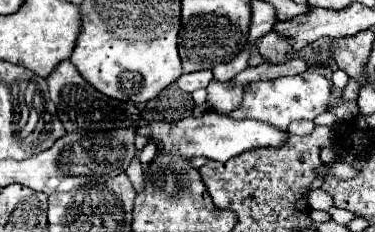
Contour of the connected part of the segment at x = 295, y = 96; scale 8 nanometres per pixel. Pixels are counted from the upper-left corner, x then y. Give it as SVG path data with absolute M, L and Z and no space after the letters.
M305 71L305 73L295 75L295 77L279 77L279 79L257 81L257 83L247 85L243 103L235 111L231 111L229 117L233 117L233 119L257 119L257 121L263 121L267 125L273 125L275 129L287 131L291 121L315 119L317 115L321 115L325 111L335 113L337 119L351 119L355 115L359 115L359 107L355 105L355 101L345 103L339 99L333 109L327 109L329 99L331 99L331 81L325 79L317 71Z

